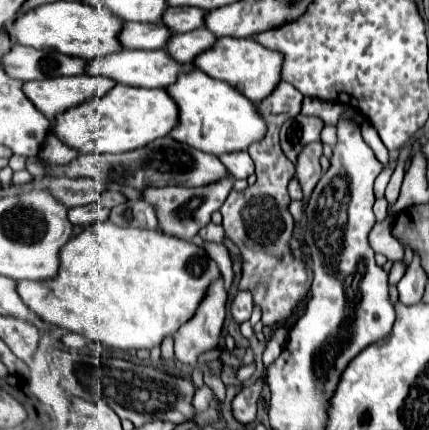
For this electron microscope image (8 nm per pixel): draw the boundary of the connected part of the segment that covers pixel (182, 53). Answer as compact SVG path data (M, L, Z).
M206 27L194 29L190 33L176 33L172 35L166 51L176 59L176 61L194 61L200 53L212 49L216 45L214 33L210 33Z

